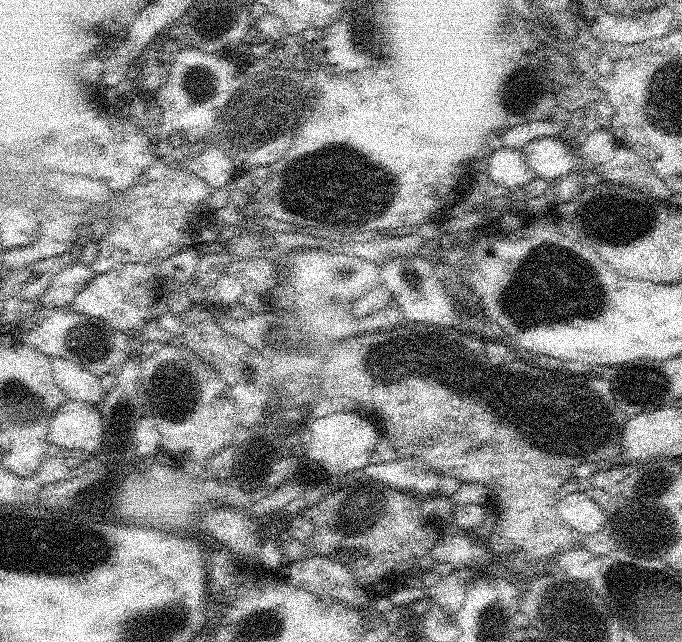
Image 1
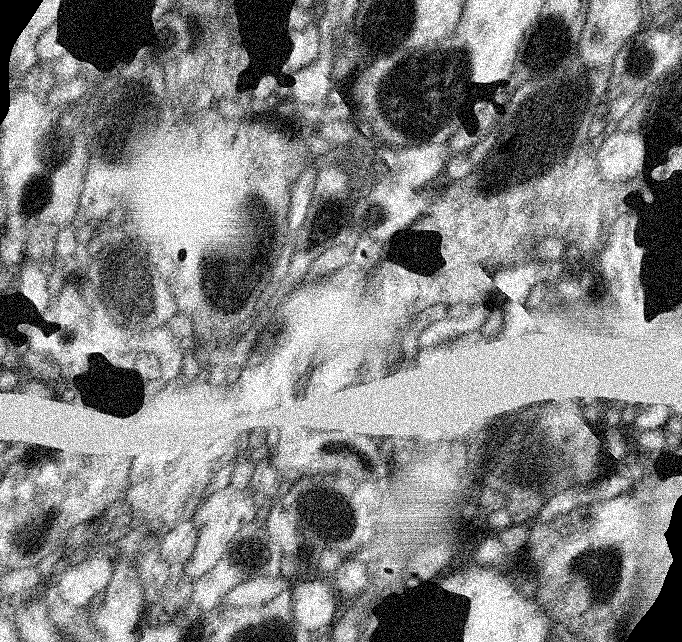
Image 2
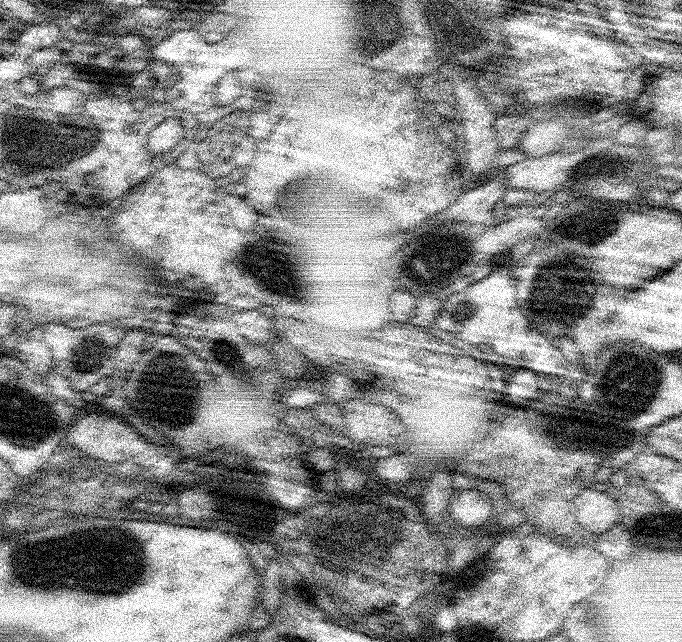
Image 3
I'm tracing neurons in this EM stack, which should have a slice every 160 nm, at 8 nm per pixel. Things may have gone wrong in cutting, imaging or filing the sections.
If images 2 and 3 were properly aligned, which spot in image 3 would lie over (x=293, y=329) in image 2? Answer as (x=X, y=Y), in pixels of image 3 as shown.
(x=286, y=273)

